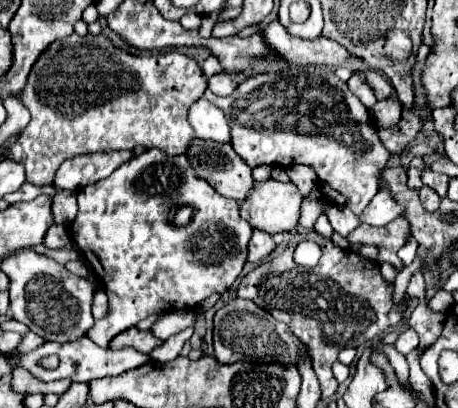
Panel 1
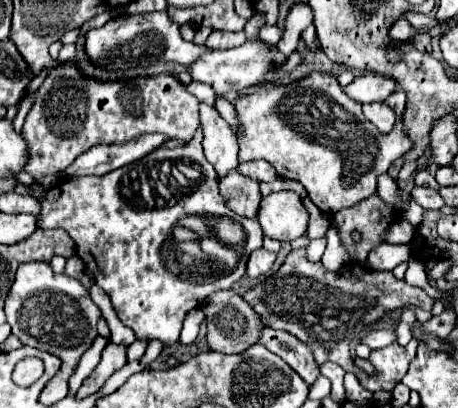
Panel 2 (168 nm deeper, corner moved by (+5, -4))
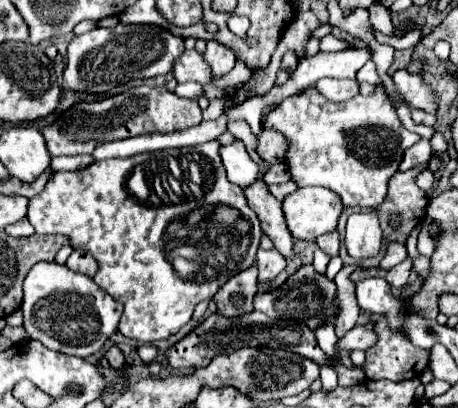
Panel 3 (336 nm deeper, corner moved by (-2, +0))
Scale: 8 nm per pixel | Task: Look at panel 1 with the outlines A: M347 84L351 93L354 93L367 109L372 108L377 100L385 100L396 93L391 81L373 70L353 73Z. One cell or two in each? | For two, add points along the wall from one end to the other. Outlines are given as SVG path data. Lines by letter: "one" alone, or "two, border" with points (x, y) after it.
A: two, border (362, 73), (370, 86), (377, 99)

